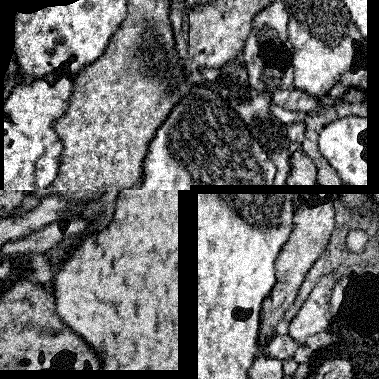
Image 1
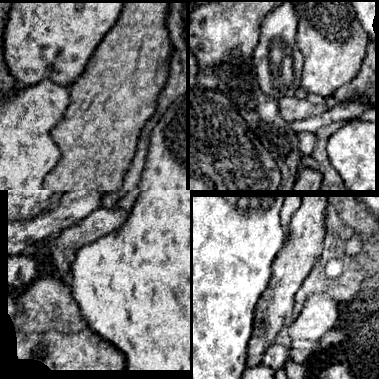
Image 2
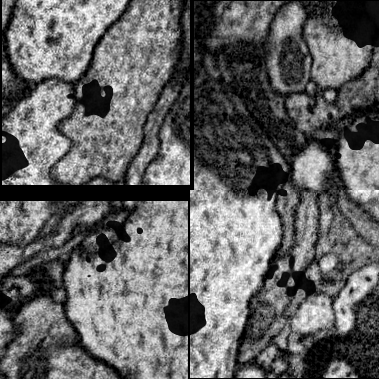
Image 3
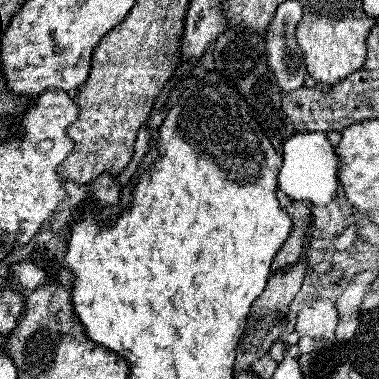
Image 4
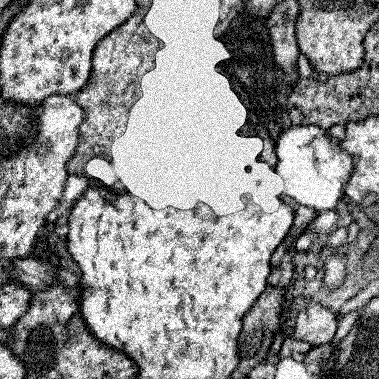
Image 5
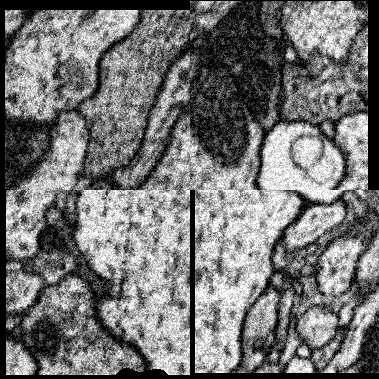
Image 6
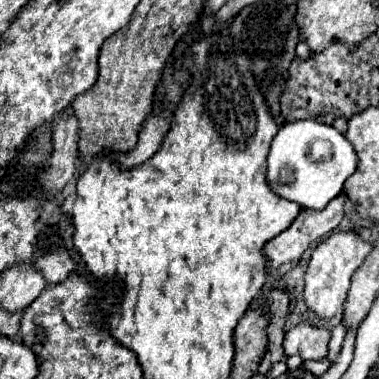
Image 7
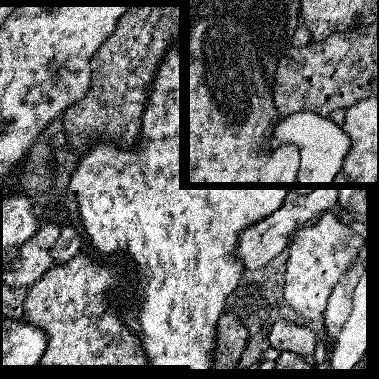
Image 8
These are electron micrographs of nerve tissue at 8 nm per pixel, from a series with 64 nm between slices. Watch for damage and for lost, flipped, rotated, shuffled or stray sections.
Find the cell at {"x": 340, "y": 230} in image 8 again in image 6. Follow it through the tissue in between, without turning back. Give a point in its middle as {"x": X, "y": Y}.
{"x": 337, "y": 267}

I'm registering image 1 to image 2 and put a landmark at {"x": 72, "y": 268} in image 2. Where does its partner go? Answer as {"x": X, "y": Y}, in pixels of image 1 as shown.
{"x": 53, "y": 269}

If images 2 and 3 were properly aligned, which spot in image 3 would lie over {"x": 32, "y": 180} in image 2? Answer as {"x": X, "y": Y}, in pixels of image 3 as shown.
{"x": 38, "y": 172}

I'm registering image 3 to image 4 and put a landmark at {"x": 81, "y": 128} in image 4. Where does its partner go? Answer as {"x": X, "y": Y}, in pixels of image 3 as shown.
{"x": 83, "y": 123}

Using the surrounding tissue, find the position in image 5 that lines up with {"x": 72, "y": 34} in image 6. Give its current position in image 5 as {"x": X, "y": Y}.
{"x": 67, "y": 25}

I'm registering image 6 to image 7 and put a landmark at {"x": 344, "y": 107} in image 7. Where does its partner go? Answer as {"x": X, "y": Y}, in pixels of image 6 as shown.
{"x": 332, "y": 107}

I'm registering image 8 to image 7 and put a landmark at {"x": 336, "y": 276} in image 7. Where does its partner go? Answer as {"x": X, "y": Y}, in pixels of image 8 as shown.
{"x": 322, "y": 266}

